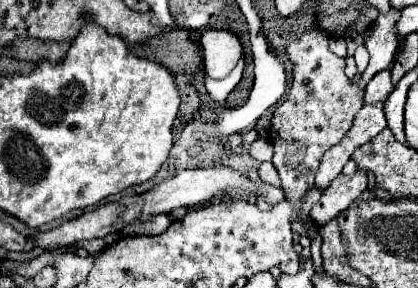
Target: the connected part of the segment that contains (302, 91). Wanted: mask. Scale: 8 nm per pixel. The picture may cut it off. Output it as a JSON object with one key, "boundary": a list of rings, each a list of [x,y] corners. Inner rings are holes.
{"boundary":[[[314,28],[304,32],[302,36],[294,38],[288,46],[286,46],[286,56],[292,62],[292,86],[290,92],[286,96],[286,100],[274,110],[272,116],[272,146],[274,146],[274,158],[272,164],[276,166],[280,180],[282,180],[282,190],[288,194],[286,200],[300,200],[312,186],[314,186],[314,174],[320,166],[320,160],[324,156],[324,152],[334,146],[336,142],[340,142],[346,134],[346,130],[350,128],[354,114],[364,106],[362,102],[362,90],[352,84],[352,80],[348,80],[345,74],[345,58],[338,58],[328,50],[328,34],[324,34],[324,30]]]}

